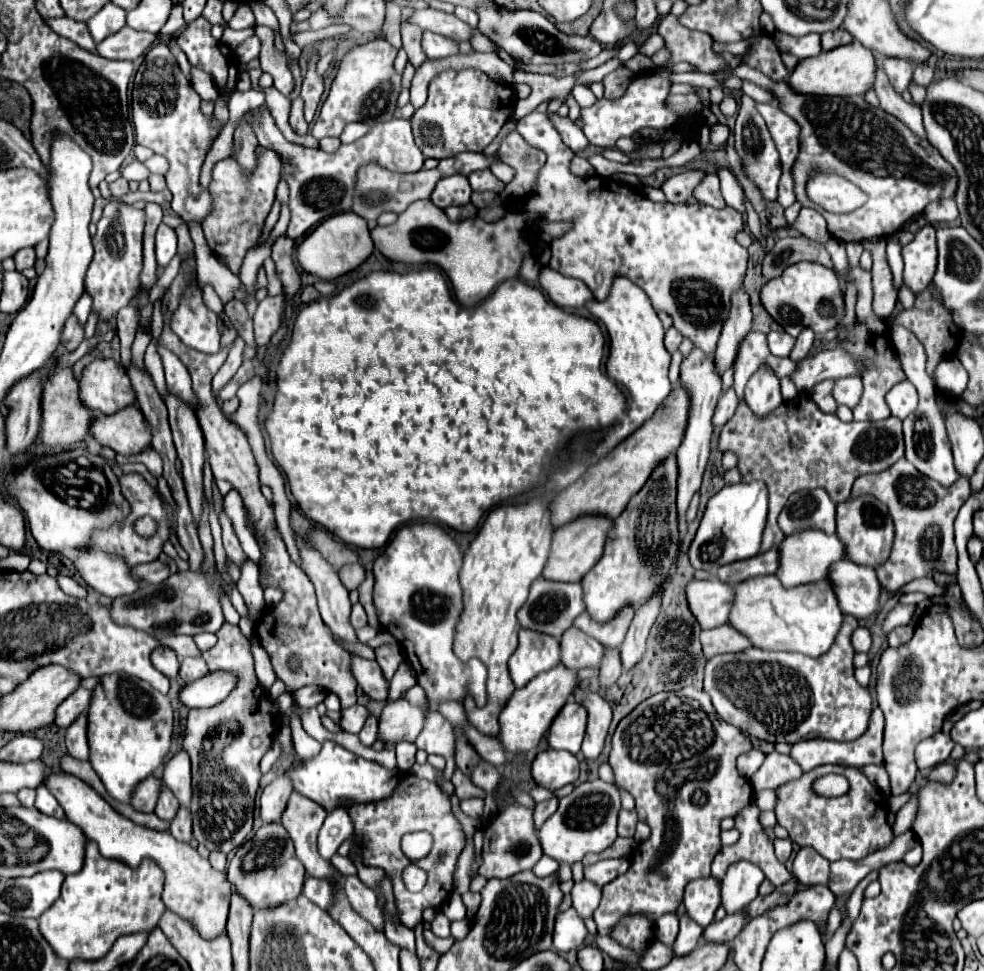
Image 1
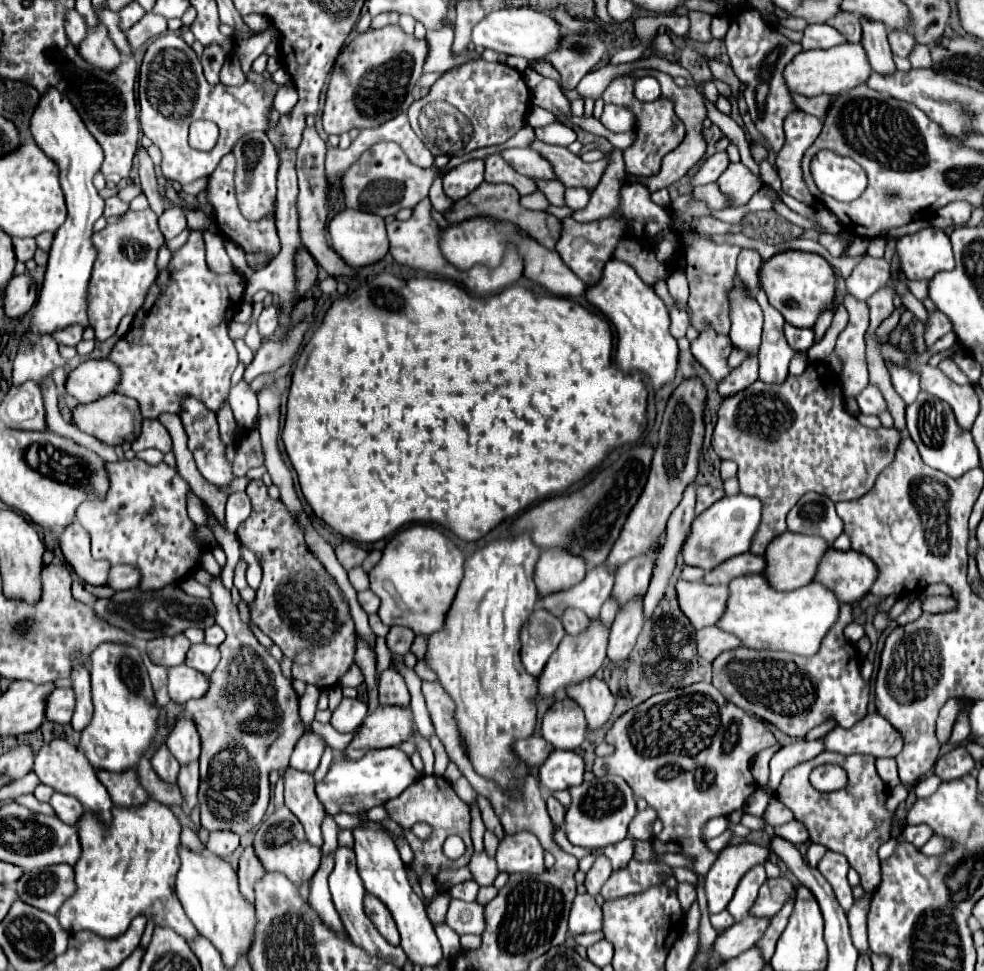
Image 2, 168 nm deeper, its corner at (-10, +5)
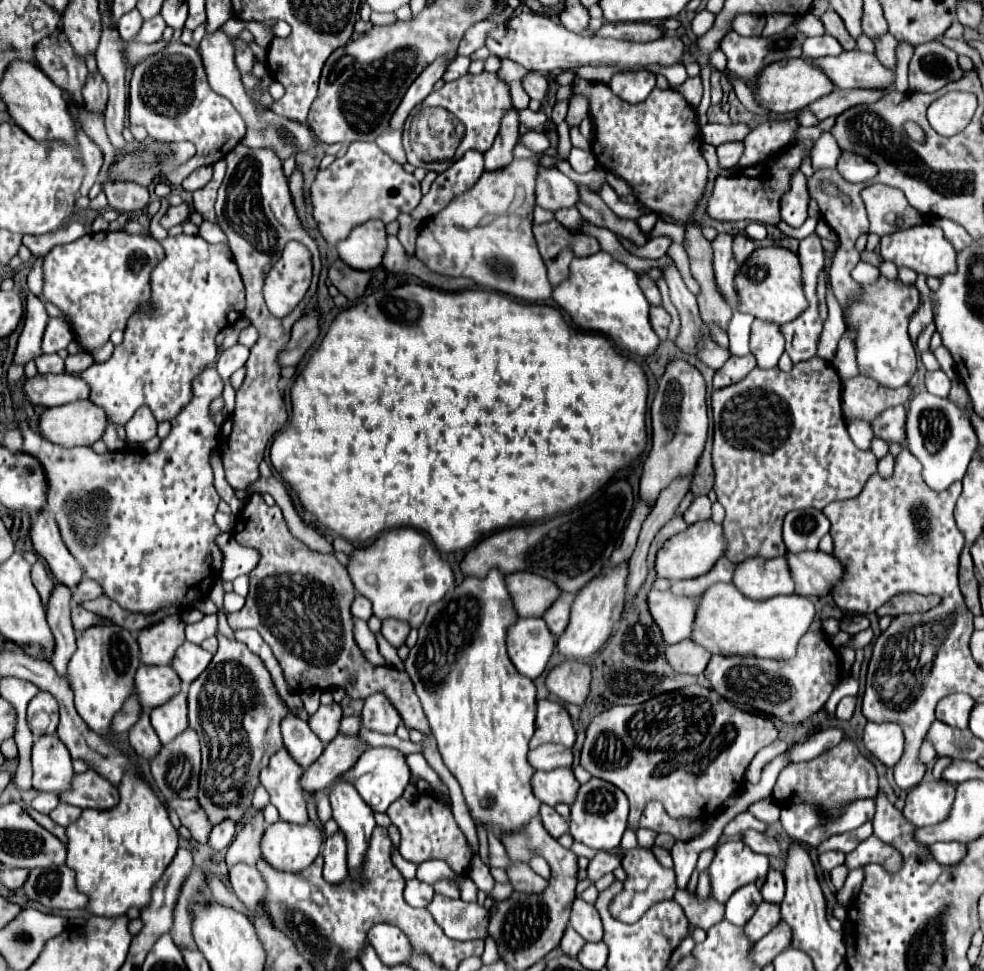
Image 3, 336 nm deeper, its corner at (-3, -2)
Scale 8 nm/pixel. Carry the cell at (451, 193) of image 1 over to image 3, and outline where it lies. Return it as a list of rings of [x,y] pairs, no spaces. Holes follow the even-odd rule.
[[[477,150],[465,152],[449,170],[441,172],[435,178],[435,182],[431,184],[431,190],[421,198],[417,210],[411,212],[411,218],[417,222],[431,218],[439,210],[443,210],[453,200],[453,196],[473,186],[473,182],[477,182],[483,170],[485,170],[483,154],[479,154]]]

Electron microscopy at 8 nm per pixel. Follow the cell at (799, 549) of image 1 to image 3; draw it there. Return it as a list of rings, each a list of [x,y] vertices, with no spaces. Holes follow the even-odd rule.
[[[783,556],[765,560],[749,558],[735,568],[735,588],[741,590],[745,598],[765,600],[779,594],[793,594],[793,578],[789,574]]]

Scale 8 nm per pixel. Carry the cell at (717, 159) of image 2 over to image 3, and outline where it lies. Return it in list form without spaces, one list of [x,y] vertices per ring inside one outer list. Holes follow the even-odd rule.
[[[723,142],[717,146],[717,156],[719,156],[719,164],[723,168],[735,168],[741,154],[743,154],[743,142]]]

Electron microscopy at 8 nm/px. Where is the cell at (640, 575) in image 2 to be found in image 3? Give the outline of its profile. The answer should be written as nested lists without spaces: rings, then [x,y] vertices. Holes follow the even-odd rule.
[[[677,514],[677,516],[673,516],[659,532],[657,532],[657,536],[653,538],[653,544],[651,544],[651,550],[649,550],[649,558],[647,558],[647,562],[649,562],[649,568],[653,568],[653,558],[655,558],[655,550],[657,548],[661,548],[665,542],[667,542],[667,538],[671,538],[671,536],[675,536],[675,534],[679,534],[679,532],[683,532],[687,528],[687,524],[685,524],[685,520],[683,520],[683,516],[681,514]]]

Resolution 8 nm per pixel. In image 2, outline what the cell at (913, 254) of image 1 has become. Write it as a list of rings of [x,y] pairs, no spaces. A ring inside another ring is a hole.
[[[922,229],[898,239],[896,251],[910,281],[930,281],[940,271],[954,269],[952,245],[942,229]]]

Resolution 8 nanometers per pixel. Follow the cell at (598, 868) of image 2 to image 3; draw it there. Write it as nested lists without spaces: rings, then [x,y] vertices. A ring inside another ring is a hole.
[[[601,850],[595,854],[595,858],[589,862],[589,878],[593,882],[597,882],[603,874],[607,872],[613,872],[617,866],[621,864],[621,856],[619,854],[613,854],[613,852],[607,852],[607,850]]]

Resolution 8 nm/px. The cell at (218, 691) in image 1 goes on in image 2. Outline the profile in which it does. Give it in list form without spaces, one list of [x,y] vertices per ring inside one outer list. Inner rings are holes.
[[[186,665],[168,669],[168,693],[172,701],[184,705],[190,699],[204,697],[208,689],[210,689],[210,679],[200,671]]]

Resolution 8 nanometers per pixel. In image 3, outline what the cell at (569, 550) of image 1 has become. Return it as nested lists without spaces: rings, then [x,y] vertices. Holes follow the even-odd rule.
[[[515,572],[505,576],[505,586],[519,618],[543,616],[543,612],[561,594],[557,592],[557,586],[553,586],[553,582],[529,572]]]

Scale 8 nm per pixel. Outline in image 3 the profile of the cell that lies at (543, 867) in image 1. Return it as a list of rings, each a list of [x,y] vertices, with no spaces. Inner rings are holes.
[[[535,856],[535,858],[531,858],[531,862],[529,862],[529,866],[539,874],[539,876],[543,876],[545,880],[549,880],[549,874],[551,874],[551,870],[549,870],[549,864],[547,864],[547,860],[545,858],[541,858],[541,856]]]

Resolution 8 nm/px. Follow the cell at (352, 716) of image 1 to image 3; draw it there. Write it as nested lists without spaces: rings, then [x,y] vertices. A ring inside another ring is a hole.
[[[321,704],[319,710],[309,716],[309,728],[319,736],[323,744],[329,744],[337,736],[341,718],[343,718],[343,712],[339,704],[331,704],[331,706]]]

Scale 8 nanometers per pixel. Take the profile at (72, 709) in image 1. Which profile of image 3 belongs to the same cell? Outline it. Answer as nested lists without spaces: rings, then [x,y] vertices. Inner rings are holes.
[[[37,692],[27,708],[27,724],[33,736],[53,734],[59,724],[59,706],[49,692]]]

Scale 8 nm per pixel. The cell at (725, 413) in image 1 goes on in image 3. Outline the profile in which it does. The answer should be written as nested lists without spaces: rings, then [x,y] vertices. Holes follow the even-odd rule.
[[[747,354],[747,356],[731,356],[715,372],[713,386],[715,388],[721,388],[721,386],[729,386],[733,382],[739,382],[739,378],[745,378],[753,368],[755,368],[755,356],[753,354]]]

